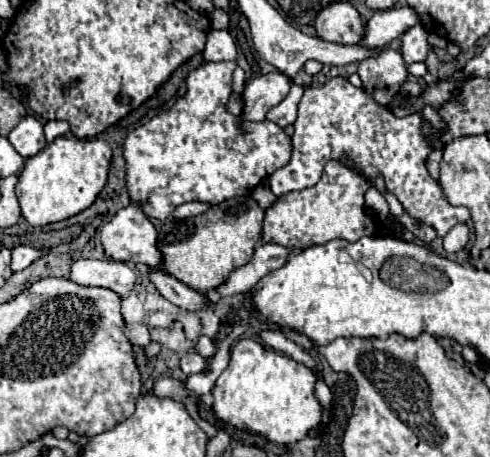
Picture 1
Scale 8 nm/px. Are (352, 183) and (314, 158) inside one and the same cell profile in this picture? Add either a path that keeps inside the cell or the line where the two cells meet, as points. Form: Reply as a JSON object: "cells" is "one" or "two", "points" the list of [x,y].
{"cells":"two","points":[[277,197],[288,194],[288,192],[311,188],[320,181],[324,168],[330,160],[340,161]]}

